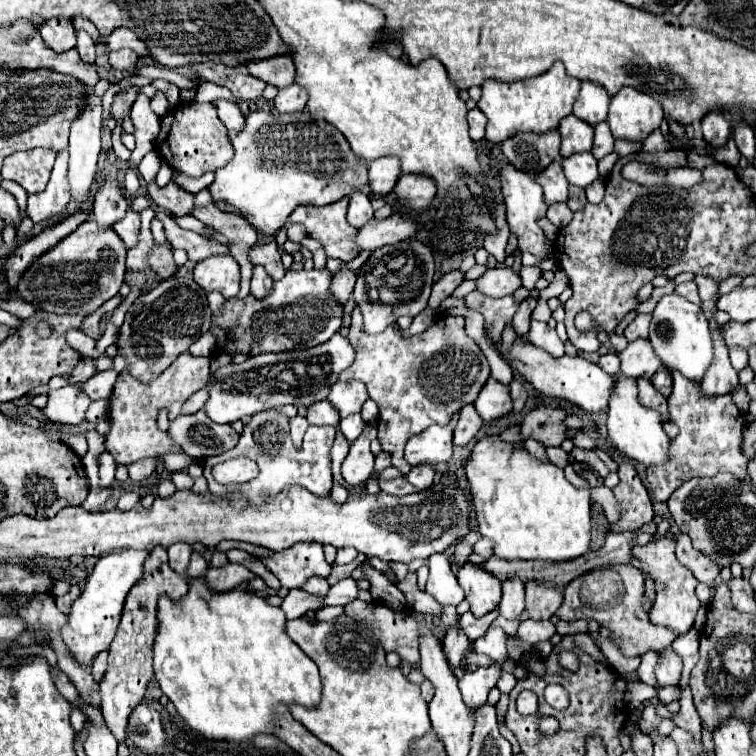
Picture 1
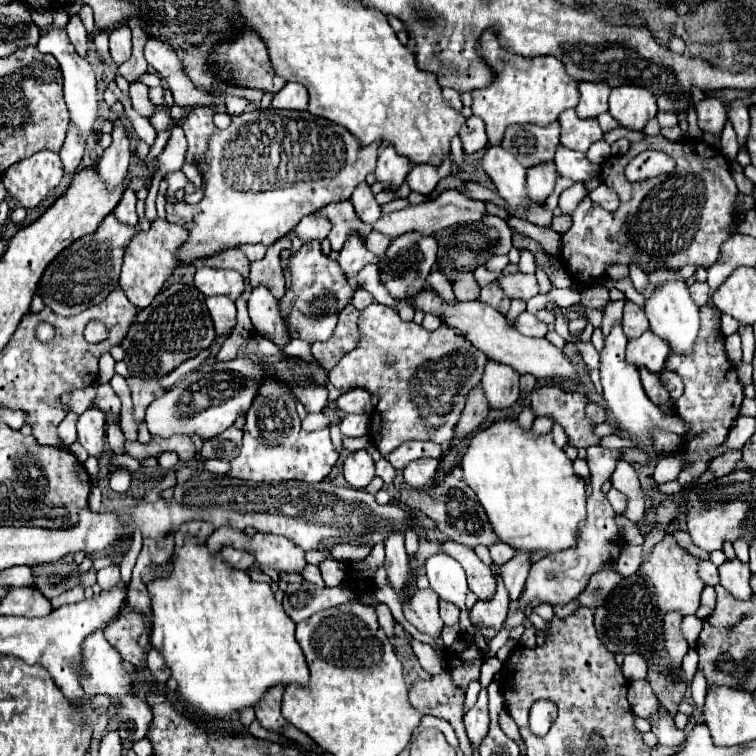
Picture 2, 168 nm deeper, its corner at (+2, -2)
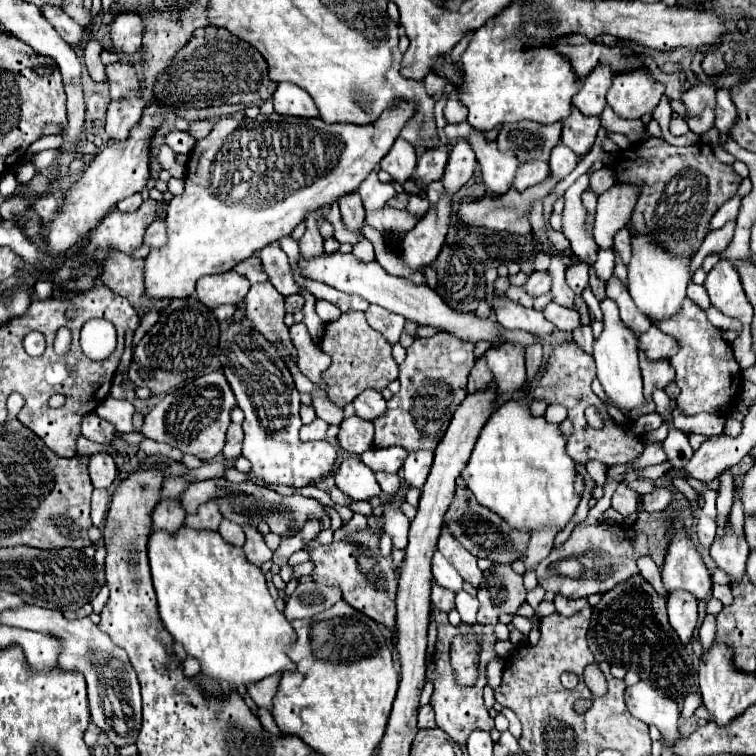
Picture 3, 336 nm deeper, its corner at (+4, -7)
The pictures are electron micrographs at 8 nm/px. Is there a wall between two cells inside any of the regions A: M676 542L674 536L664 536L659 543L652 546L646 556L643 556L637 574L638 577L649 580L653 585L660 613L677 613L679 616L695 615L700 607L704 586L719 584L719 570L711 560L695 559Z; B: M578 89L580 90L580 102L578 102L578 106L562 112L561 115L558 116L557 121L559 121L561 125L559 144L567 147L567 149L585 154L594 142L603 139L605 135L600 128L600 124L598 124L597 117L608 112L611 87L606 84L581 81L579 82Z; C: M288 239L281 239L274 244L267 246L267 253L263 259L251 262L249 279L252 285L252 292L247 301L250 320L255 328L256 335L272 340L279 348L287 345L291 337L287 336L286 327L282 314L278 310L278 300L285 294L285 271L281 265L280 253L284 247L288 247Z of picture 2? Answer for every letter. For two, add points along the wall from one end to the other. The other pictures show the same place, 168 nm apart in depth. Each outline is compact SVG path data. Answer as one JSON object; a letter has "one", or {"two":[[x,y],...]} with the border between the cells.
{"A":{"two":[[696,559],[697,576],[705,585]]},"B":{"two":[[575,108],[574,112],[579,118],[596,118]]},"C":{"two":[[253,288],[262,281],[277,300]]}}

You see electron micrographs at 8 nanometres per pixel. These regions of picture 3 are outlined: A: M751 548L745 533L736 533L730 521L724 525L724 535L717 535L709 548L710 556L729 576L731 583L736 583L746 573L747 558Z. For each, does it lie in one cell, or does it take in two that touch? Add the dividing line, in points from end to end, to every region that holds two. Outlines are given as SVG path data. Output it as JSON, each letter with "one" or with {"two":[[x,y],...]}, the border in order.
{"A":"one"}

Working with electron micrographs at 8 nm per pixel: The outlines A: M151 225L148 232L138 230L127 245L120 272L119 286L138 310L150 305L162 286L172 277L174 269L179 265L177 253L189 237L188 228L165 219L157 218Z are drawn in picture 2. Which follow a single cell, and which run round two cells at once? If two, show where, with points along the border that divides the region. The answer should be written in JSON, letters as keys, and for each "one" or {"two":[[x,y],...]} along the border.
{"A":"one"}

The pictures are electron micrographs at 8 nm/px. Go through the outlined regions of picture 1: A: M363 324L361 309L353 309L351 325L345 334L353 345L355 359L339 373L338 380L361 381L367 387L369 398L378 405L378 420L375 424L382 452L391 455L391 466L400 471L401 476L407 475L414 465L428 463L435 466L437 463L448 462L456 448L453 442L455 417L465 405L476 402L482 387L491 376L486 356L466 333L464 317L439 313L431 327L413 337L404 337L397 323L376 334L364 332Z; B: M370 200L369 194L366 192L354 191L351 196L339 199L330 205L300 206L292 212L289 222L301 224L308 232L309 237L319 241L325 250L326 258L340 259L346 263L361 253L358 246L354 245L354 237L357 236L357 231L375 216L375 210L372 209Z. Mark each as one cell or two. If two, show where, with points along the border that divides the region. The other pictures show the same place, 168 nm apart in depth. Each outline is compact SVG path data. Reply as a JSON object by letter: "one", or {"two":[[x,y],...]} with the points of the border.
{"A":{"two":[[454,419],[445,425],[431,424],[413,435],[405,443],[403,458],[411,465]]},"B":{"two":[[349,197],[346,219],[359,229]]}}

